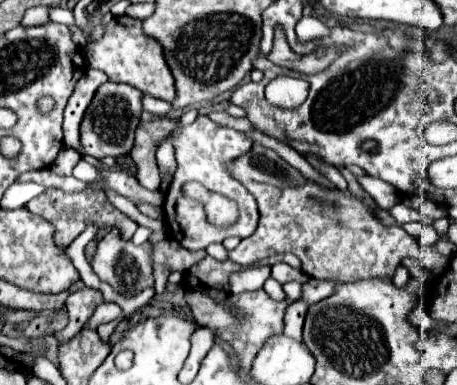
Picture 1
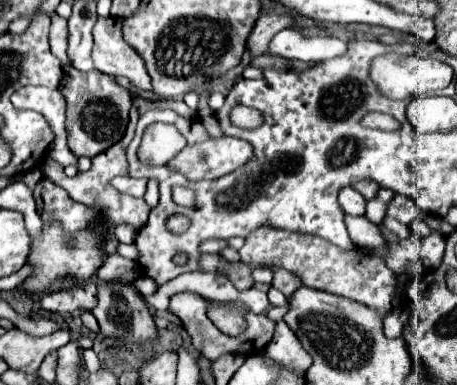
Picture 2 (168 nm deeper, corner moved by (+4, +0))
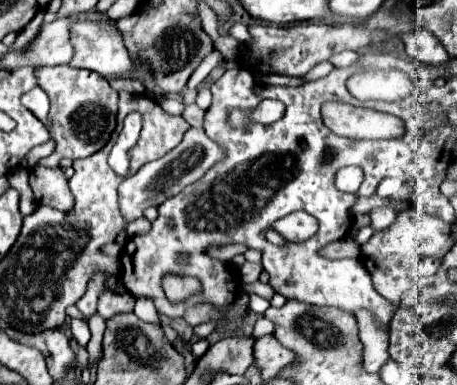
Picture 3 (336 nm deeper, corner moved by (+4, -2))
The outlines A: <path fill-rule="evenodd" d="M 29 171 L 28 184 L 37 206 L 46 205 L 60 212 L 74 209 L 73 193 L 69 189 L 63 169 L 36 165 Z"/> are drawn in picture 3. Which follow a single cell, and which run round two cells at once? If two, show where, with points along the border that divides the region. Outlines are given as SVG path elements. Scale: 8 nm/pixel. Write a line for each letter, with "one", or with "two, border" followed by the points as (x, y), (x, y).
A: one

